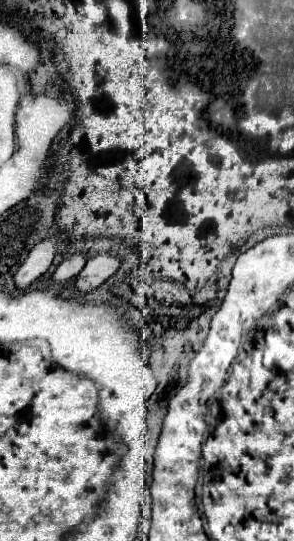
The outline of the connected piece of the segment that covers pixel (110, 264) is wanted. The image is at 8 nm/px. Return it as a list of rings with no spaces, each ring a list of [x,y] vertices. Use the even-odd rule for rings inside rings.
[[[99,253],[87,261],[83,271],[75,279],[75,289],[79,295],[85,295],[99,285],[103,285],[119,269],[119,259],[109,253]]]

